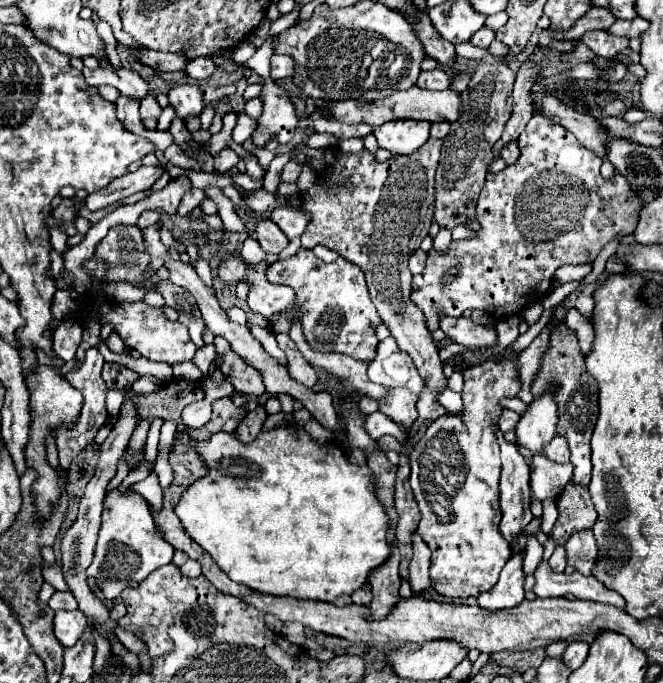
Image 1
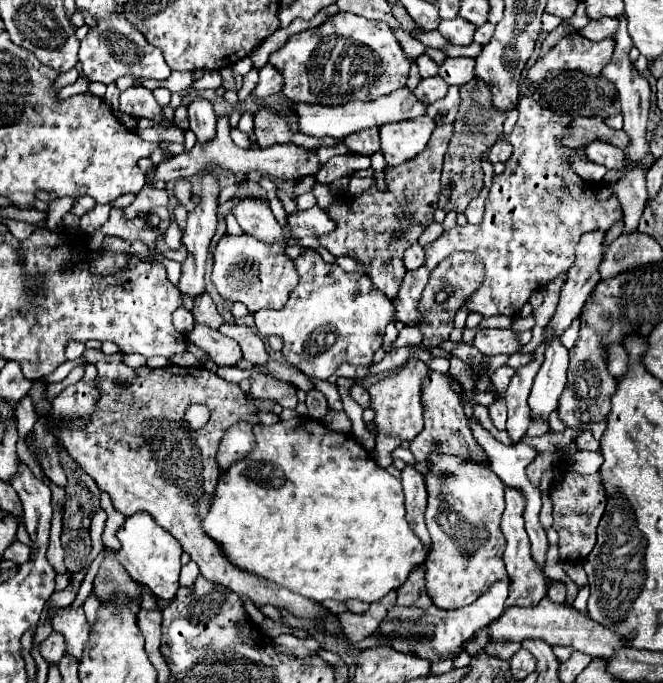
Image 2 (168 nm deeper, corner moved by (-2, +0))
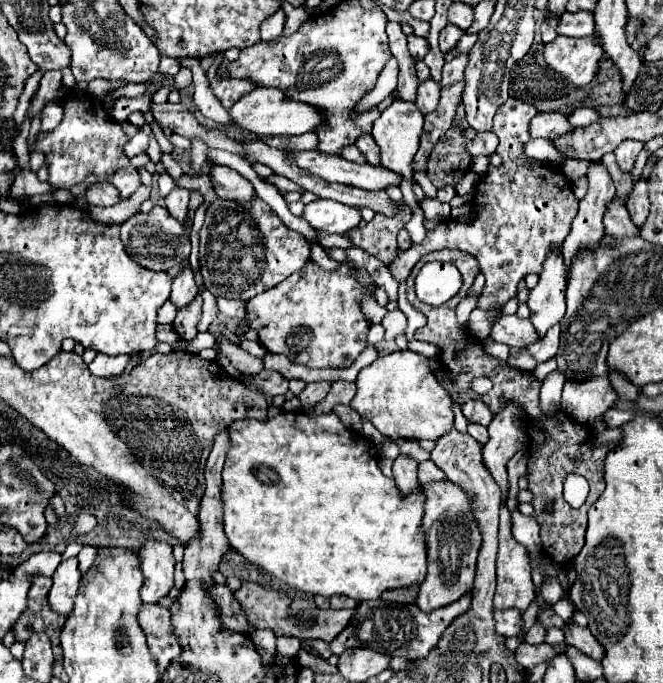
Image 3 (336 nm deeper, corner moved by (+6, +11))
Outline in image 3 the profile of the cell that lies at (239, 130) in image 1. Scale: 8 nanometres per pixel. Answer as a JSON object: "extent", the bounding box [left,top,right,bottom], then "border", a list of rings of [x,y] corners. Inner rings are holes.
{"extent":[261,8,286,40],"border":[[[282,8],[277,10],[273,16],[269,16],[263,24],[261,24],[261,38],[263,40],[271,40],[280,36],[284,29],[286,16]]]}

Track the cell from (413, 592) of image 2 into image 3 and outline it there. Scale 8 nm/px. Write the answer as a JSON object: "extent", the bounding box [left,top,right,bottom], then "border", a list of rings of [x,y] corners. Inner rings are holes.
{"extent":[381,584,419,604],"border":[[[411,584],[409,588],[395,588],[395,590],[385,590],[381,594],[383,600],[389,600],[389,602],[399,602],[399,604],[409,604],[409,602],[415,602],[417,598],[417,590],[419,590],[419,584]]]}

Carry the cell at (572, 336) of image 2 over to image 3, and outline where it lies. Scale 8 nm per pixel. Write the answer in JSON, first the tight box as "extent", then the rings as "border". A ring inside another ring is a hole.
{"extent":[511,324,561,362],"border":[[[557,324],[547,332],[547,336],[541,342],[533,342],[533,344],[529,344],[525,348],[511,348],[511,354],[527,352],[537,362],[545,362],[545,360],[549,360],[549,358],[553,358],[557,354],[557,350],[559,350],[559,334],[561,334],[561,328]]]}

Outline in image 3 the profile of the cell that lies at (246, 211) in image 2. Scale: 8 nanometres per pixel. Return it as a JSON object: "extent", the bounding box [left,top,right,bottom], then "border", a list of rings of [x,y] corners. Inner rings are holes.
{"extent":[207,166,255,204],"border":[[[213,166],[207,170],[211,174],[213,188],[219,198],[223,200],[237,200],[241,204],[247,204],[255,198],[255,188],[249,180],[245,180],[239,172],[227,168],[227,166]]]}

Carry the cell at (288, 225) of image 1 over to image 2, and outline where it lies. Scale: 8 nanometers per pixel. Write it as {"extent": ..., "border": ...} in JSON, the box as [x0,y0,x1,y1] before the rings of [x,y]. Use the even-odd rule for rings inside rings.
{"extent":[287,205,335,237],"border":[[[317,205],[307,209],[307,211],[299,211],[295,215],[287,215],[287,223],[293,231],[295,237],[321,237],[321,235],[327,235],[331,231],[335,231],[335,221],[329,219],[329,215],[319,209]]]}

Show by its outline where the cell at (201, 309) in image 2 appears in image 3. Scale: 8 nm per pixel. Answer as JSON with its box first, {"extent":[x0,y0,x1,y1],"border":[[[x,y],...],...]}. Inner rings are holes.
{"extent":[173,296,203,340],"border":[[[195,296],[187,306],[179,308],[173,328],[183,340],[193,340],[197,336],[197,322],[201,318],[201,306],[203,306],[201,296]]]}

